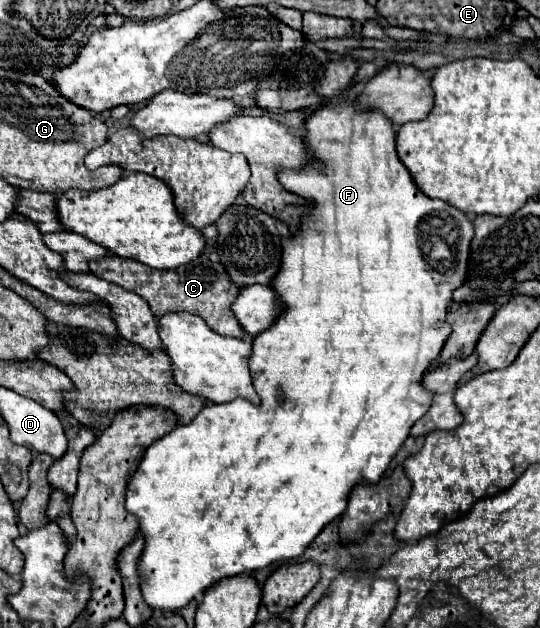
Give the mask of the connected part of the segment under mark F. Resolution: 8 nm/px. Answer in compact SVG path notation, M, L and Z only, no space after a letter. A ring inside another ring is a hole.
M348 58L332 60L326 66L326 74L320 80L316 92L326 98L326 104L318 108L306 120L306 144L312 148L318 164L312 164L304 170L280 172L280 182L290 192L314 200L312 216L304 218L304 224L290 240L282 240L282 268L272 282L274 290L280 292L280 300L284 302L284 312L268 330L256 336L252 342L250 370L256 376L256 390L262 398L260 406L250 402L226 402L226 404L206 404L198 416L190 424L178 424L164 438L156 440L144 454L136 474L130 478L126 488L126 510L138 518L138 534L144 538L144 548L138 558L138 576L140 590L146 604L152 610L170 610L176 612L184 608L196 594L204 594L210 586L214 586L222 578L232 578L240 574L252 574L258 570L266 570L272 564L284 560L296 560L304 554L304 550L312 544L312 540L322 532L326 524L336 520L346 510L346 500L350 490L356 484L376 484L404 440L408 438L410 428L416 420L420 420L432 402L432 394L422 388L422 374L428 370L430 362L440 356L444 340L450 336L450 326L446 324L448 304L452 302L452 292L464 282L470 240L474 236L472 222L458 208L450 206L444 200L428 198L420 188L416 188L410 172L404 168L396 154L394 146L394 128L382 116L382 112L356 112L352 106L354 96L350 98L350 80L356 74L356 62ZM340 100L346 104L340 106ZM278 386L284 388L282 404L276 402Z

